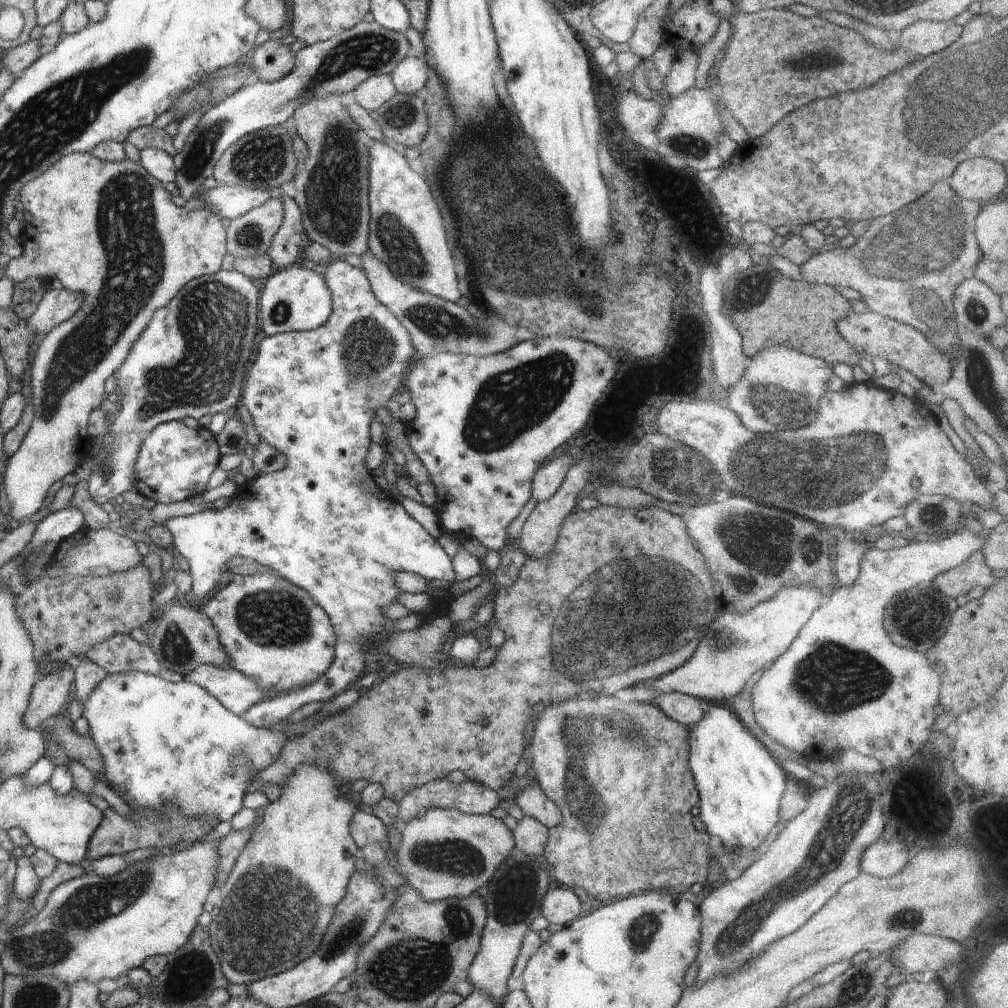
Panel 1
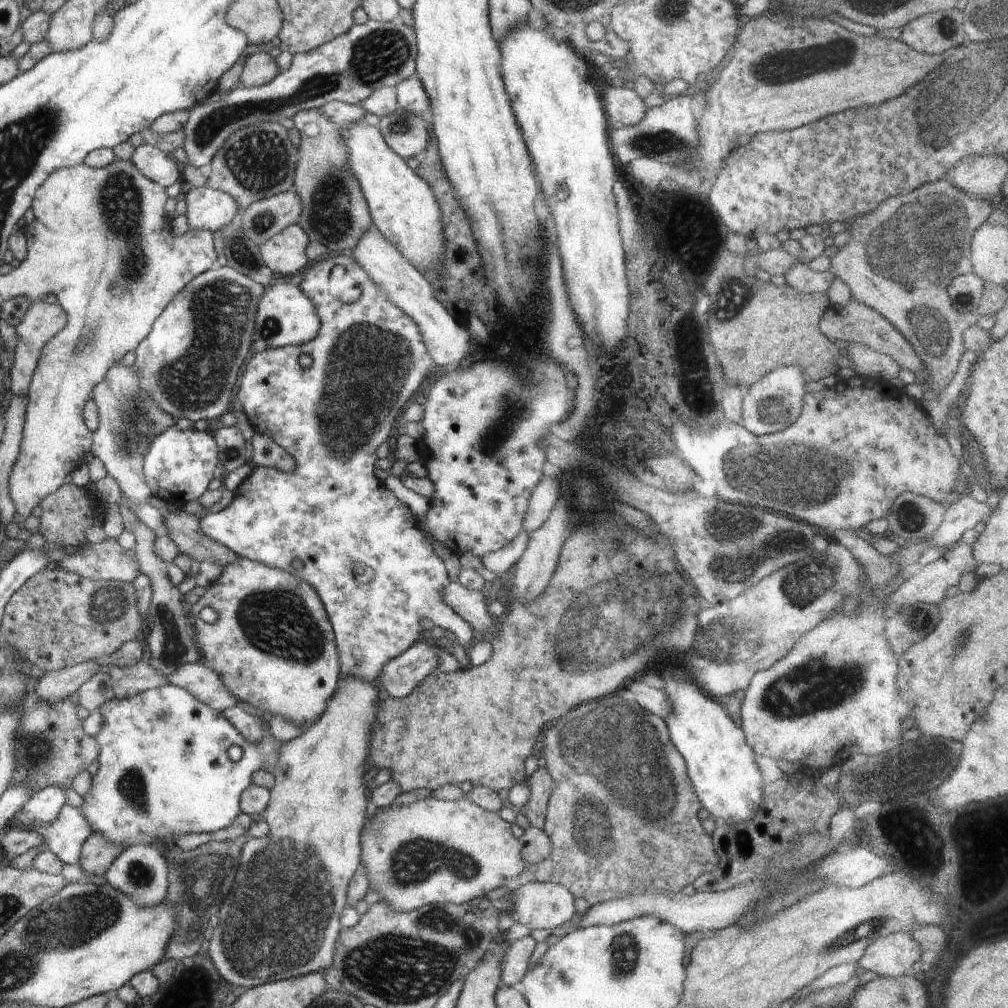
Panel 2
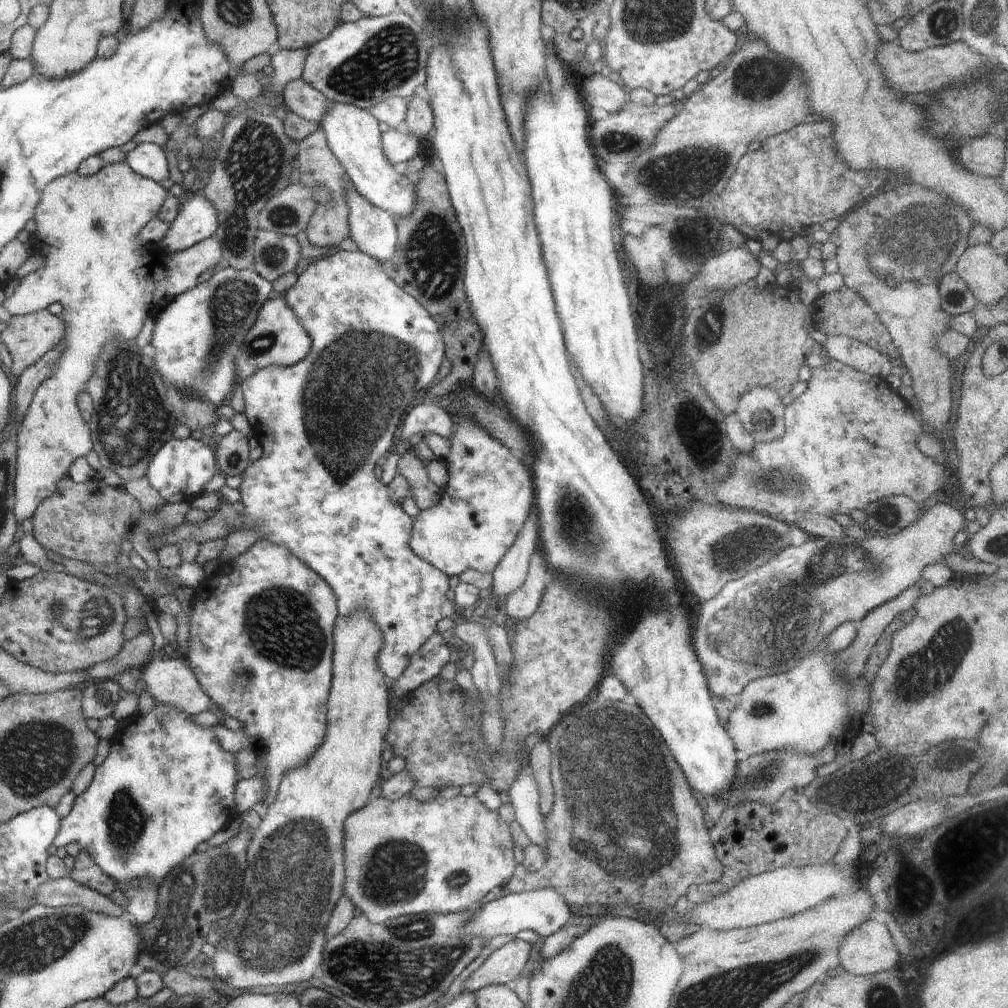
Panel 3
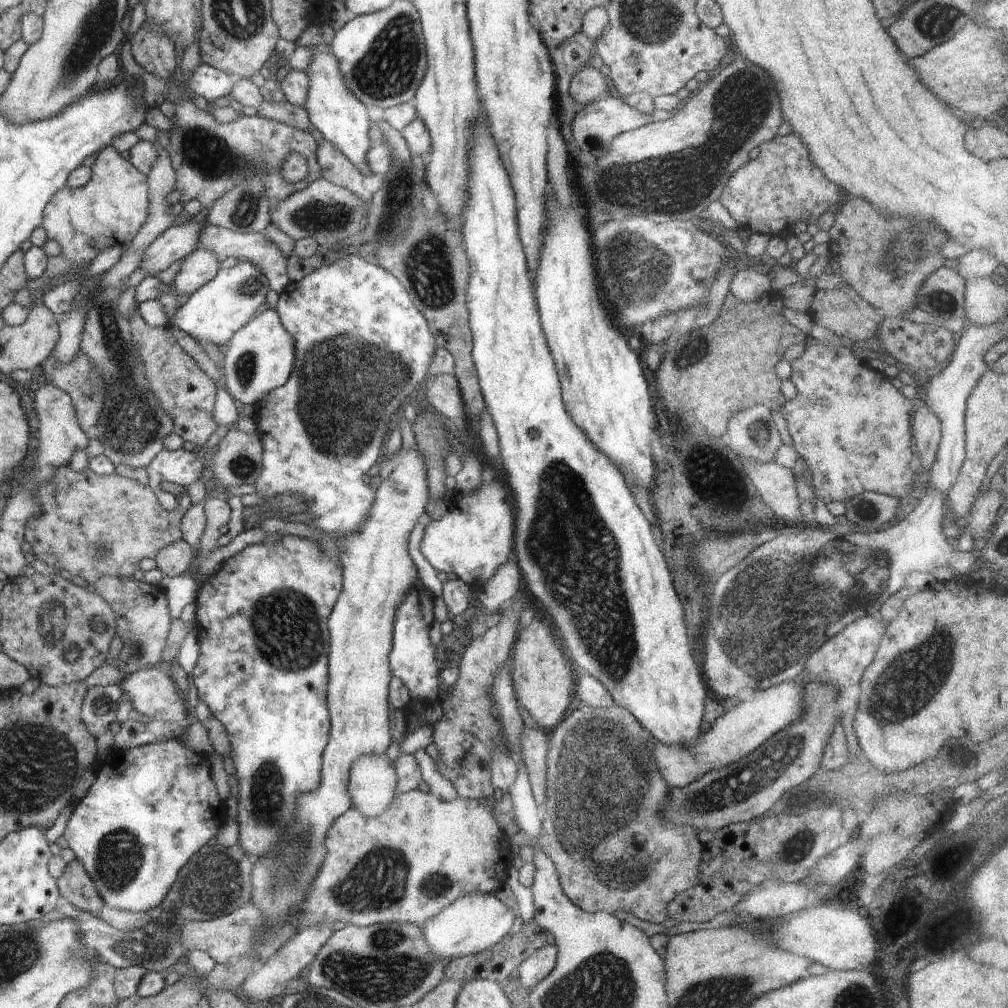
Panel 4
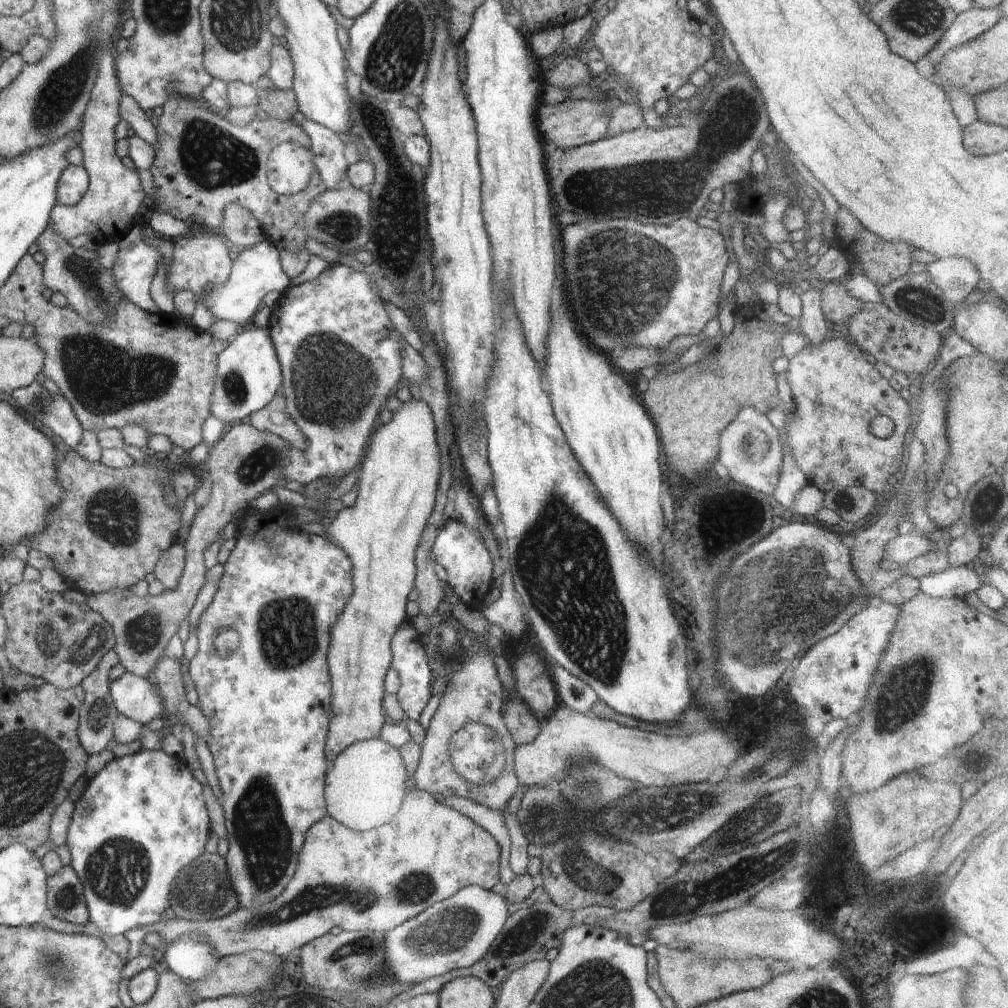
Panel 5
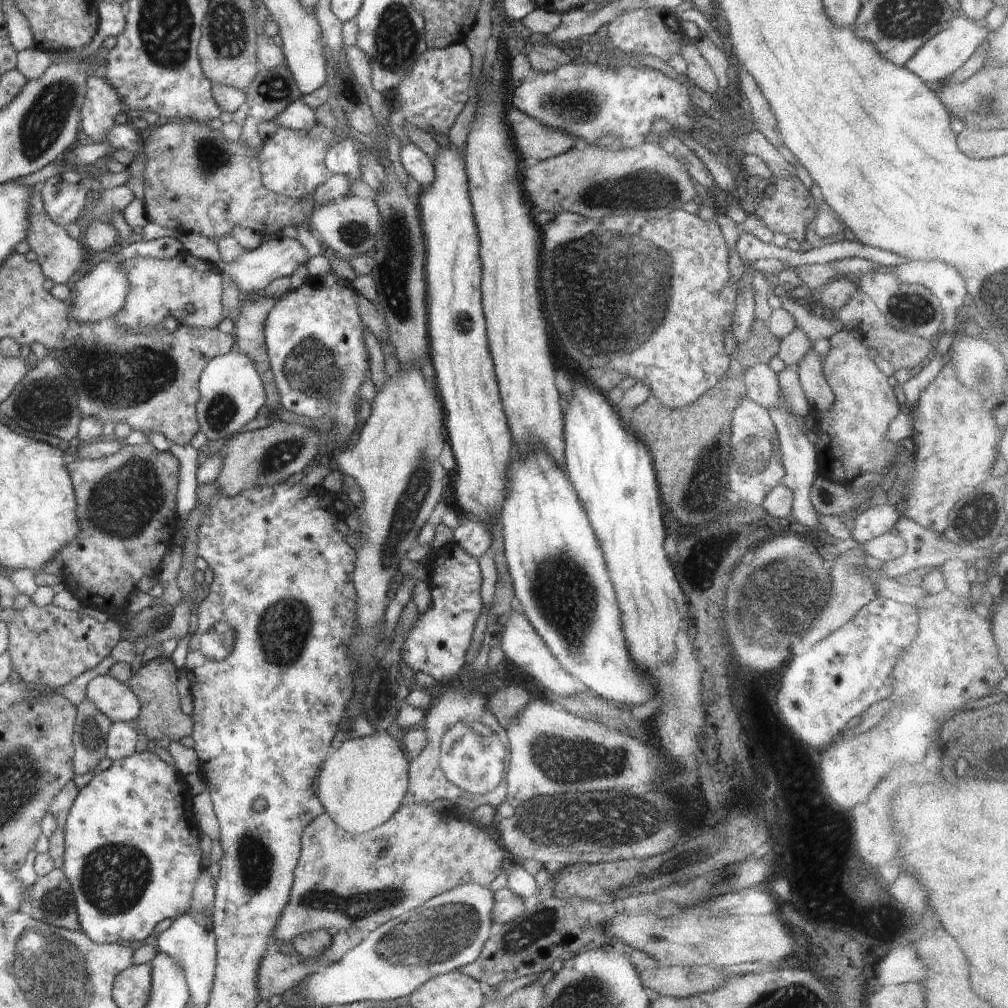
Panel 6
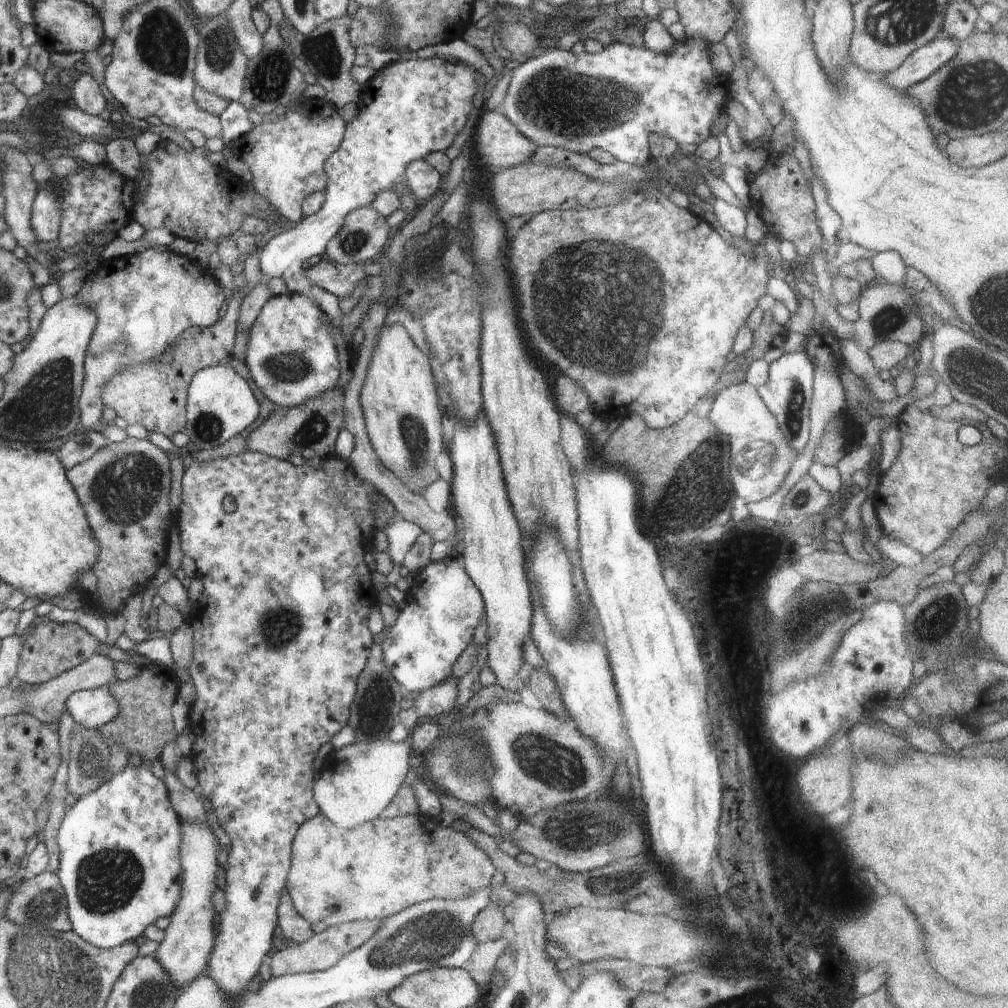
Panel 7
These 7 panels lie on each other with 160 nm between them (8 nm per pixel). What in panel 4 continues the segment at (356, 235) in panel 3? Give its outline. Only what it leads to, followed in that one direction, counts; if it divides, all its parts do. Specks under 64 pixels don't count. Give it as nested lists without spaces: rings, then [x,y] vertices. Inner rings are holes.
[[[322,138],[317,145],[316,158],[322,178],[332,184],[346,187],[369,204],[372,194],[364,189],[364,174],[328,139]]]

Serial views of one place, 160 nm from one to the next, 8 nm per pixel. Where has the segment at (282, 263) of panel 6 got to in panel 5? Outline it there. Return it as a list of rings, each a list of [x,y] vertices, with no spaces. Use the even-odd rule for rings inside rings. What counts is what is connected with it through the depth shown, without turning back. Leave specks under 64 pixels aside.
[[[265,239],[256,246],[239,250],[240,255],[236,258],[235,266],[232,268],[231,278],[220,288],[214,288],[208,296],[206,308],[212,312],[216,320],[232,321],[238,324],[238,328],[253,322],[258,307],[269,292],[285,291],[291,286],[291,281],[280,266],[280,254],[278,248]]]

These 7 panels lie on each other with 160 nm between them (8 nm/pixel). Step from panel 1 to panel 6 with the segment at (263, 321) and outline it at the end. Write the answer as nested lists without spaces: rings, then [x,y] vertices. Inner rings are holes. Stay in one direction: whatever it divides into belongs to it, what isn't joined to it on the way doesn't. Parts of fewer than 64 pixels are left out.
[[[234,348],[230,353],[220,355],[210,362],[204,368],[202,376],[199,378],[199,402],[198,402],[198,421],[199,430],[207,436],[207,446],[209,442],[214,440],[228,440],[232,436],[236,436],[246,426],[247,422],[254,420],[258,414],[258,410],[267,404],[267,398],[264,383],[258,374],[257,368],[252,361],[245,355]]]

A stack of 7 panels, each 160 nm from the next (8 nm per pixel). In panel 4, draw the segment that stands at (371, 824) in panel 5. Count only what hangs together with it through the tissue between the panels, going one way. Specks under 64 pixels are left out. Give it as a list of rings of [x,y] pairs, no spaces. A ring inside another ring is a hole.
[[[365,754],[354,760],[348,777],[351,808],[368,818],[379,817],[398,793],[395,763],[385,754]]]

